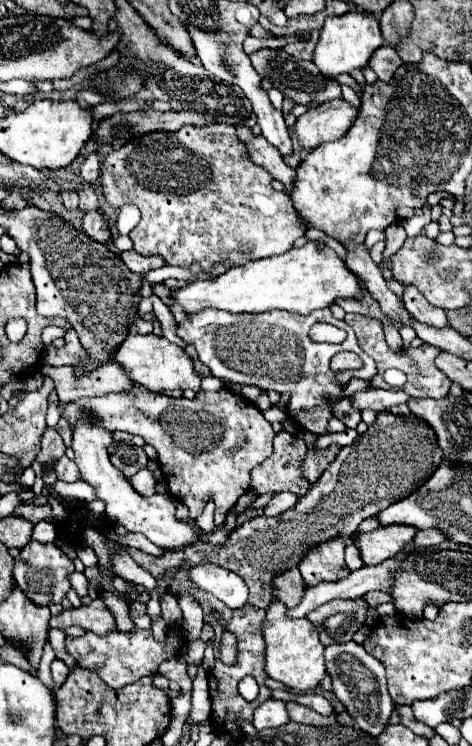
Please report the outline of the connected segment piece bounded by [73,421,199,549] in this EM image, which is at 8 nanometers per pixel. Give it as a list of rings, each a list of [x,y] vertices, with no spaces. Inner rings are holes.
[[[79,421],[79,425],[73,429],[73,451],[75,451],[75,463],[81,471],[81,479],[87,481],[93,489],[97,499],[105,503],[105,519],[111,525],[121,525],[127,531],[145,535],[151,543],[163,547],[163,549],[181,549],[185,545],[191,545],[199,541],[199,531],[191,523],[183,523],[175,519],[175,505],[177,501],[173,495],[153,495],[153,497],[141,497],[129,483],[129,479],[113,467],[109,461],[107,447],[113,441],[111,433],[103,429],[97,423],[85,423]]]

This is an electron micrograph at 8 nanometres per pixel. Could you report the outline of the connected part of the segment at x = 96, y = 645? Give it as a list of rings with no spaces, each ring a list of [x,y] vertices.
[[[115,627],[107,635],[85,633],[83,637],[67,637],[65,639],[65,647],[75,657],[77,665],[83,669],[97,671],[99,679],[103,679],[111,689],[121,689],[125,685],[135,683],[141,677],[155,675],[163,661],[181,655],[183,645],[185,645],[185,639],[179,629],[169,629],[165,633],[163,641],[155,641],[151,629],[139,629],[139,627],[133,627],[127,633],[121,633]]]

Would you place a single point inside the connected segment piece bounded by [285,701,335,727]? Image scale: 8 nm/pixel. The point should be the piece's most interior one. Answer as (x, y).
(298, 713)

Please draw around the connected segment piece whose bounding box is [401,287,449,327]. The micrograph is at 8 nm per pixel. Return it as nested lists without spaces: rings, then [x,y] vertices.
[[[403,287],[403,303],[407,307],[407,311],[425,325],[433,325],[433,327],[449,327],[445,311],[427,303],[427,299],[423,299],[423,295],[419,295],[419,291],[415,291],[415,287]]]

